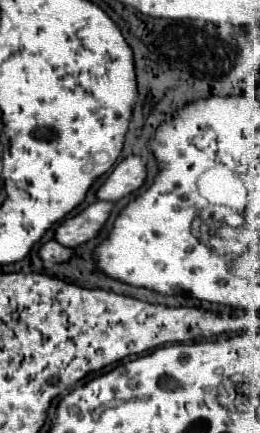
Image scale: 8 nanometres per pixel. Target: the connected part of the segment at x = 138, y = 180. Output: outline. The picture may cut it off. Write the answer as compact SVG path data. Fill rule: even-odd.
M136 155L124 157L114 165L114 169L108 173L104 183L98 187L96 199L118 201L128 193L136 191L138 187L142 187L144 179L146 179L146 167L142 159Z

